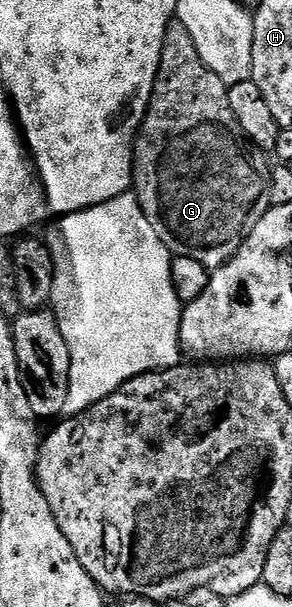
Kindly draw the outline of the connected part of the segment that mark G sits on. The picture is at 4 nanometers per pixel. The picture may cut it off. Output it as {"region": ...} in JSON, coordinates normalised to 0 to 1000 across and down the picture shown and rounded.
{"region":[[[610,30],[565,49],[551,102],[524,142],[517,166],[462,227],[462,280],[455,315],[476,329],[510,372],[538,379],[538,392],[599,422],[671,427],[709,443],[753,442],[825,412],[825,405],[866,386],[880,366],[932,343],[925,297],[932,272],[812,208],[798,181],[784,175],[784,140],[757,135],[675,89],[675,74],[647,49]]]}

